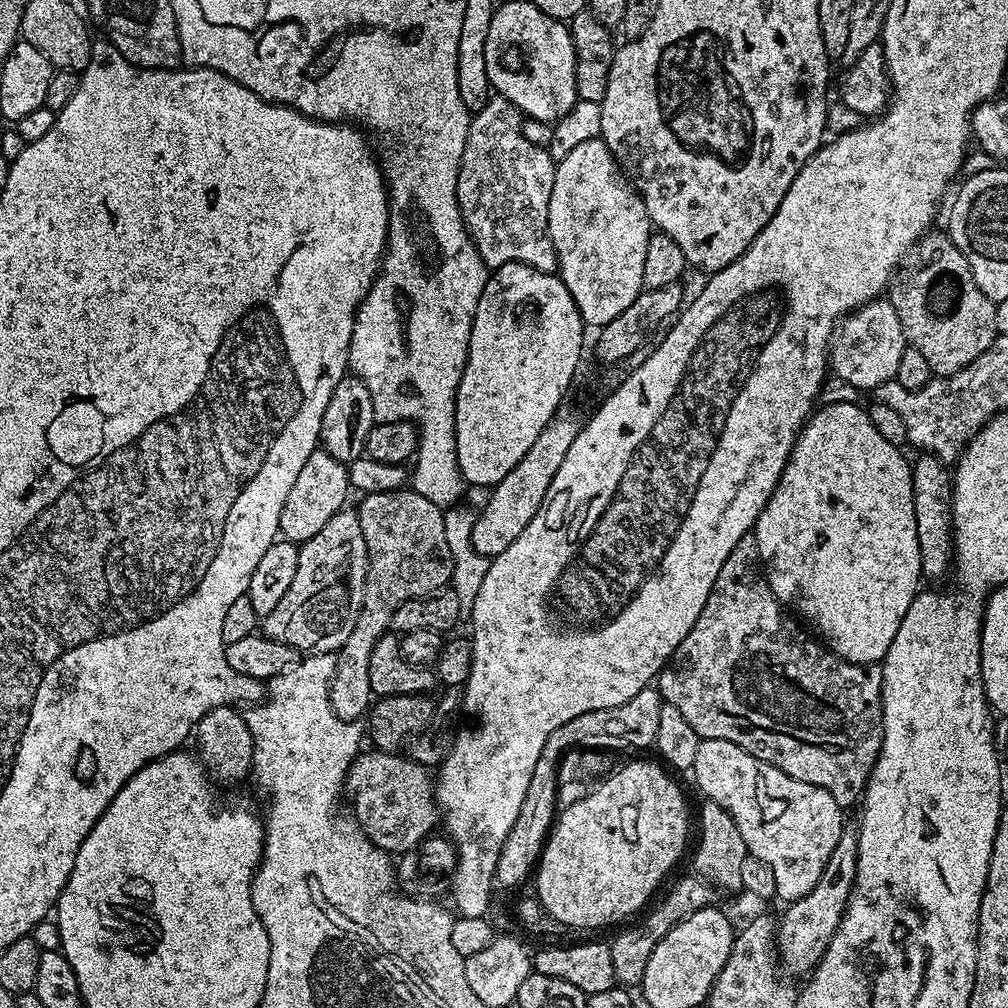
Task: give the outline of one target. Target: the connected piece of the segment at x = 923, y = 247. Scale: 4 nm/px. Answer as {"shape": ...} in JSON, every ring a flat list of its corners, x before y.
{"shape":[[929,230,916,242,916,268,891,285,890,299,904,327,905,341,930,362,933,377,952,376,974,362,997,338,997,301,986,298,970,274,970,262,947,231]]}

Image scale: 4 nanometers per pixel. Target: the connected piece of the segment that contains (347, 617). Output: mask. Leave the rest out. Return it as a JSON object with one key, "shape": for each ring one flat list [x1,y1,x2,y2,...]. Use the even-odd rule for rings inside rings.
{"shape":[[341,510,302,545,299,545,298,570,290,590,282,594,278,606,262,618,263,635,301,650,335,653,350,638,354,622,362,610,368,573,366,538,355,511]]}

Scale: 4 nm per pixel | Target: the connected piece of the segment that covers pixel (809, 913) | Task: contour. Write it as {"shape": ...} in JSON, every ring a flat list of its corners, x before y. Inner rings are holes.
{"shape":[[846,830,838,838,838,846,830,853,829,860,822,870,822,878,802,898,791,901,784,912,784,917,779,917,776,925,776,946,778,960,785,973,793,977,803,977,811,973,812,969,820,963,826,954,830,942,844,917,848,899,856,886,856,863,858,862,858,846,856,845,856,832],[796,975,796,976,795,976]]}

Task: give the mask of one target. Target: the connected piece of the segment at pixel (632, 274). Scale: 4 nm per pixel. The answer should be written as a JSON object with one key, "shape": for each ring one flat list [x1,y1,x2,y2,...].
{"shape":[[602,139,582,142,570,154,558,161,554,174,554,190,550,190,548,233,554,242,556,266,560,280,570,290,585,325,599,330,614,322,634,298,643,292,642,269,646,267,646,246,650,242,654,225,648,216,644,200,624,174,624,169]]}

